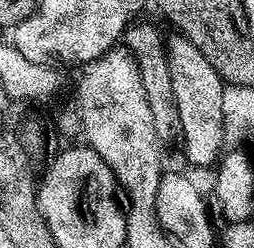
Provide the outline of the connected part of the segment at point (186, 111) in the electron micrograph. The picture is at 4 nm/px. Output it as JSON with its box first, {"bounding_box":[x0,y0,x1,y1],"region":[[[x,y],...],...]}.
{"bounding_box":[167,35,225,166],"region":[[[182,35],[170,38],[167,44],[167,58],[169,59],[169,75],[173,79],[173,96],[177,99],[177,115],[181,119],[181,142],[183,153],[191,165],[214,166],[224,152],[223,121],[222,121],[222,93],[225,82],[219,73],[189,43],[189,39]]]}

